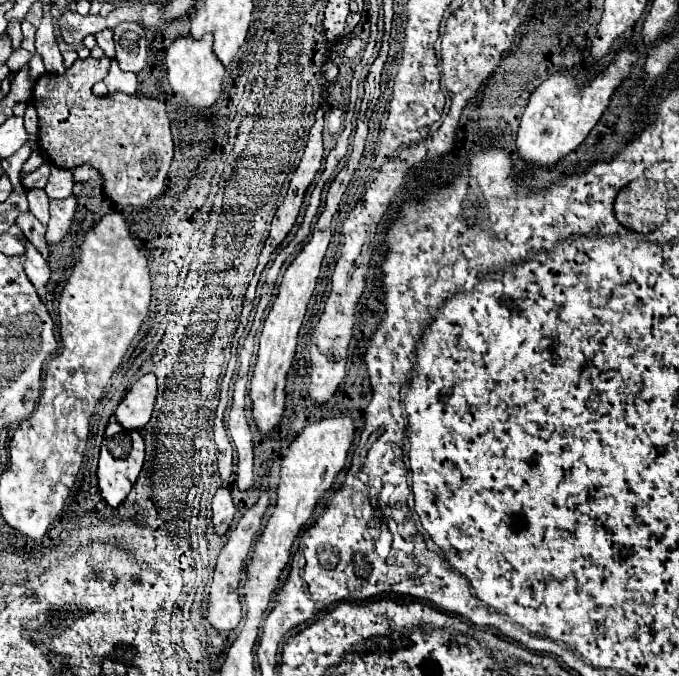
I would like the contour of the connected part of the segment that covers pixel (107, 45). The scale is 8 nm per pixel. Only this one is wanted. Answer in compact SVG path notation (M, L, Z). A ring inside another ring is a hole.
M102 30L95 34L96 44L104 50L108 58L114 58L114 40L112 40L112 30Z

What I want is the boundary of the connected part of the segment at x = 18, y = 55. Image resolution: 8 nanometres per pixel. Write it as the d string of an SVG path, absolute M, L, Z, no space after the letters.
M18 48L18 50L14 50L12 52L12 56L6 60L6 64L8 64L8 68L12 70L12 72L18 72L28 60L30 60L32 56L30 56L30 52L28 50L24 50L24 48Z

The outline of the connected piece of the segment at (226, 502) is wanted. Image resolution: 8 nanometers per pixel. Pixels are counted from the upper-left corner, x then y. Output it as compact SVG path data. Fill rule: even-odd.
M222 486L212 498L212 526L214 526L214 532L218 536L228 532L232 518L234 518L234 512L236 512L236 508L232 504L230 490L226 486Z

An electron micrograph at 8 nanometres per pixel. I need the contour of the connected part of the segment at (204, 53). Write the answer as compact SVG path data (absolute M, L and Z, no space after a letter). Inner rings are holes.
M204 34L200 40L188 36L180 36L176 38L174 44L170 44L170 48L166 50L166 68L168 68L168 82L172 86L174 92L178 92L180 96L186 98L186 102L190 106L200 106L200 108L208 108L216 102L218 94L220 94L220 86L222 86L222 78L224 78L224 64L220 64L220 60L216 58L214 50L212 50L212 34Z

